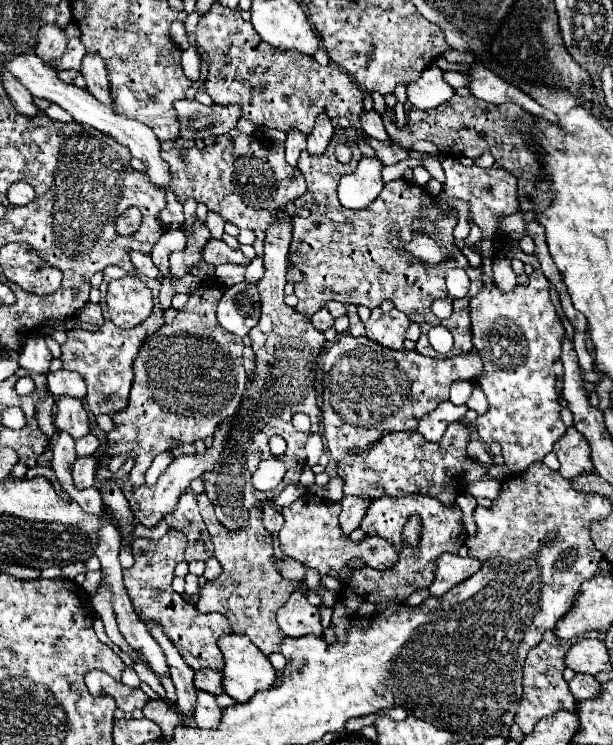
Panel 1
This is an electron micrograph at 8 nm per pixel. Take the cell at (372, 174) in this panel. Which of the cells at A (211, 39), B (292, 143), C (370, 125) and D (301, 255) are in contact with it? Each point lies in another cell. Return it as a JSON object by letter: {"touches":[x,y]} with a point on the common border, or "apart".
{"A":{"touches":[379,160]},"B":"apart","C":"apart","D":{"touches":[338,195]}}

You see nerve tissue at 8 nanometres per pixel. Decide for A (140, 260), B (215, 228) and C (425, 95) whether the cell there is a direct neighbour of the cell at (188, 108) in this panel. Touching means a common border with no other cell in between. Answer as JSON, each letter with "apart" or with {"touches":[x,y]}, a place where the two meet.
{"A":"apart","B":"apart","C":"apart"}

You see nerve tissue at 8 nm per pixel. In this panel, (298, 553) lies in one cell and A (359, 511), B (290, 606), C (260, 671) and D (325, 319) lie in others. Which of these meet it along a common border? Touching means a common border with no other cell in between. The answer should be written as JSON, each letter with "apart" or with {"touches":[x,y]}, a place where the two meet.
{"A":{"touches":[339,521]},"B":"apart","C":"apart","D":"apart"}

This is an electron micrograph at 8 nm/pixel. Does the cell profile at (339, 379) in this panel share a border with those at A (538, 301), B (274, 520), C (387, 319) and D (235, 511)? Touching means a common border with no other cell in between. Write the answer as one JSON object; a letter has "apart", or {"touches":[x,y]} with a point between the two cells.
{"A":{"touches":[482,364]},"B":"apart","C":{"touches":[382,344]},"D":{"touches":[320,356]}}

